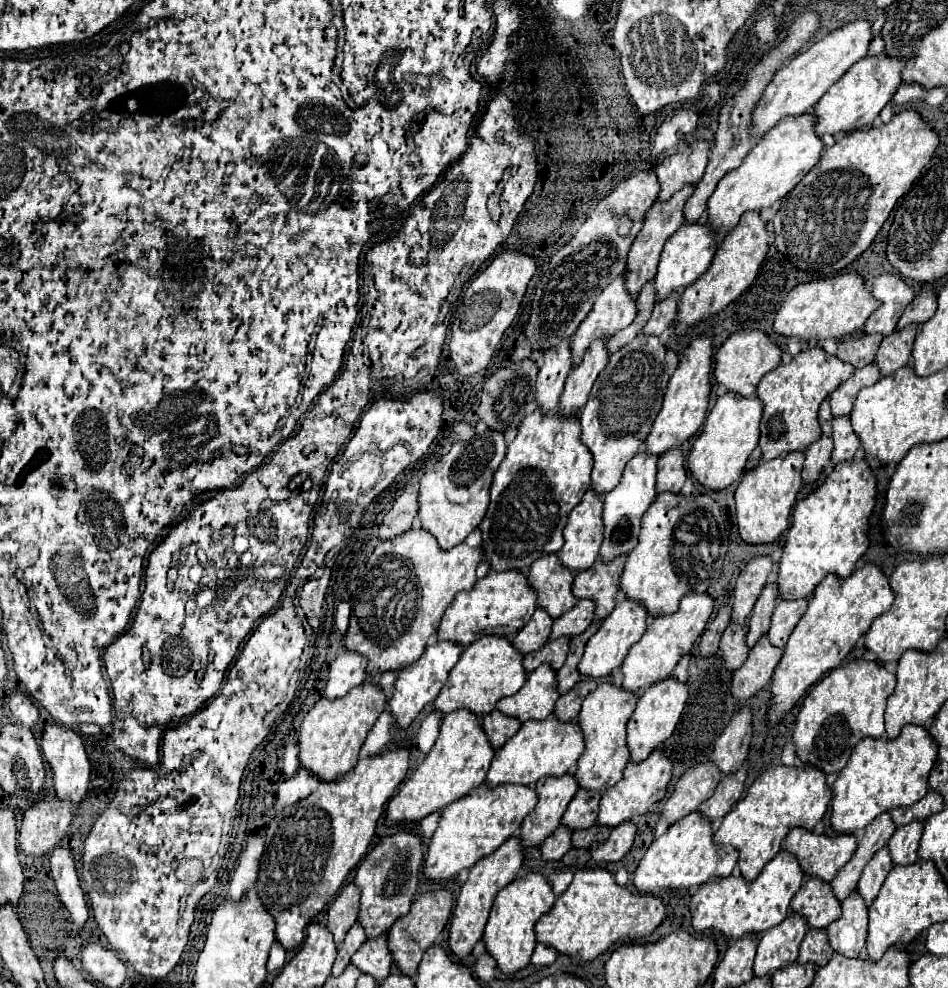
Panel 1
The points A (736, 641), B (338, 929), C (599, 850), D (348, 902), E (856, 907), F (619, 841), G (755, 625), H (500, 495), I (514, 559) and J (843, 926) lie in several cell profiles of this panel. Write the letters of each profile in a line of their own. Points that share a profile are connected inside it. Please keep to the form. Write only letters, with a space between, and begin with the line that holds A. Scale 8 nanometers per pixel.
A
B D
C F
E J
G
H I

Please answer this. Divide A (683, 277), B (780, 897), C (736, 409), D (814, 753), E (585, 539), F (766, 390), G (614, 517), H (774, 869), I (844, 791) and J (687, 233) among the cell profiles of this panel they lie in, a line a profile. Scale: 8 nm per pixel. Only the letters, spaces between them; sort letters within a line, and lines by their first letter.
A J
B H
C
D
E
F
G
I

